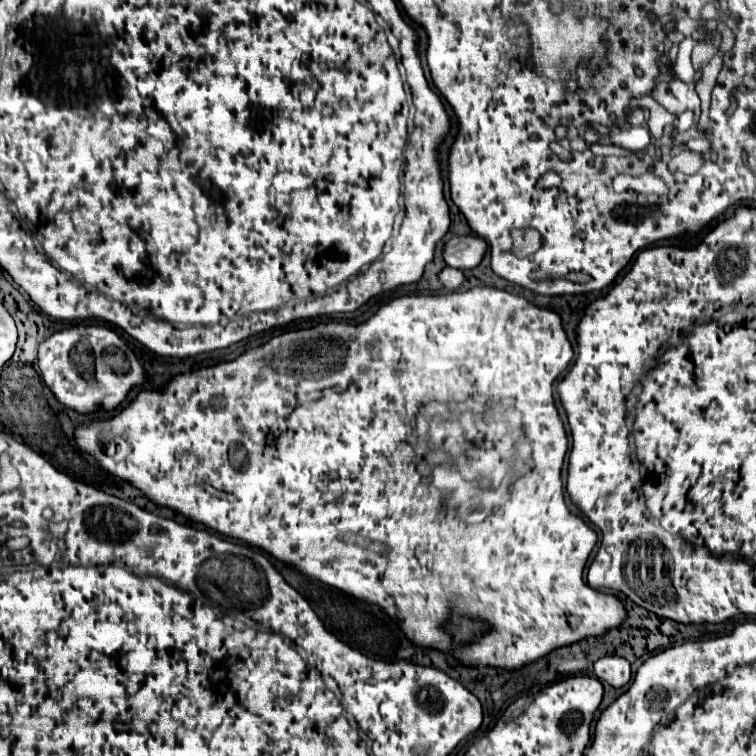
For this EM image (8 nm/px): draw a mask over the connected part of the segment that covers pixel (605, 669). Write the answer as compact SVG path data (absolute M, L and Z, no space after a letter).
M605 656L595 662L595 676L613 688L623 688L631 680L631 664L619 656Z

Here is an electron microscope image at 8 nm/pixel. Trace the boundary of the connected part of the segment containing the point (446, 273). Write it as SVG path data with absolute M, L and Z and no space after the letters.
M445 266L445 268L439 272L439 282L441 282L447 290L457 290L457 288L461 286L461 282L463 282L463 272Z

